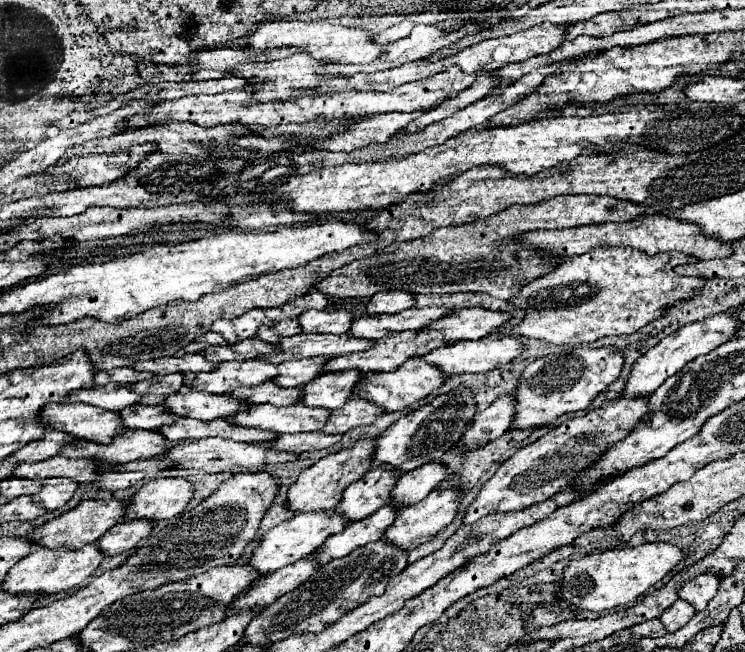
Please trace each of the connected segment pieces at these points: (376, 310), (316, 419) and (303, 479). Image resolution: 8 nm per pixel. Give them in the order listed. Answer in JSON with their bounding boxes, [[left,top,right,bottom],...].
[[368,290,414,316],[230,404,332,432],[284,438,376,512]]

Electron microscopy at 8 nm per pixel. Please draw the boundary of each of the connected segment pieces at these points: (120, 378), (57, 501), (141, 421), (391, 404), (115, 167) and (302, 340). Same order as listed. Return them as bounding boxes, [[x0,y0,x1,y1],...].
[[110,368,154,384],[32,478,78,510],[120,404,176,430],[354,358,448,412],[44,142,158,188],[262,334,374,364]]

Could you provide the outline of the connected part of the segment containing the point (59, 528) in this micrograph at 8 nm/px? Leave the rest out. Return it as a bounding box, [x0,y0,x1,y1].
[28,500,126,550]

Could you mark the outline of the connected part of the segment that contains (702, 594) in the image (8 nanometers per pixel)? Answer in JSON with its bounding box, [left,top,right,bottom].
[678,574,720,612]

